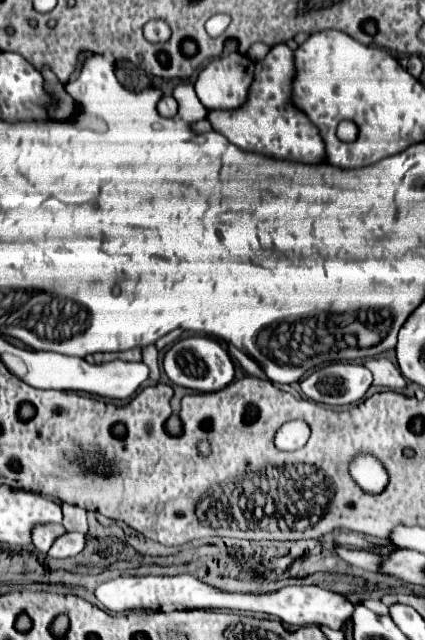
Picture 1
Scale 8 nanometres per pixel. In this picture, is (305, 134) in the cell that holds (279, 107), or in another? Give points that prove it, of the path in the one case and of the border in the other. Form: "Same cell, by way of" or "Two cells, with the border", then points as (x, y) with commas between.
Same cell, by way of (303, 123)

